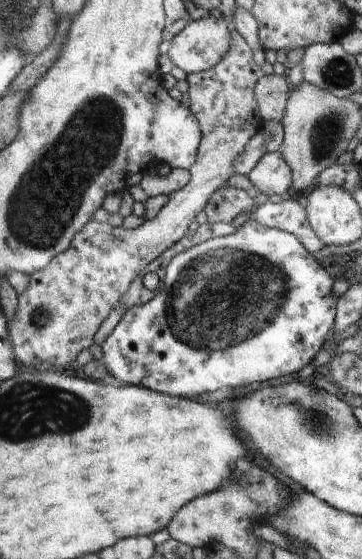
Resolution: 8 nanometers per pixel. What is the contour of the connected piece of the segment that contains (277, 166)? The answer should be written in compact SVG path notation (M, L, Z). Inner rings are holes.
M281 150L265 153L249 171L247 178L257 188L256 193L263 192L269 197L291 191L293 184L291 168L285 162Z

